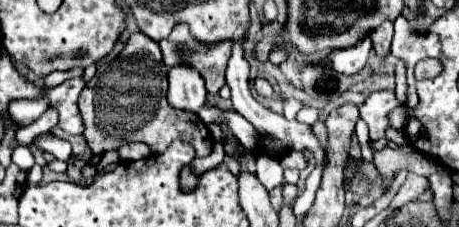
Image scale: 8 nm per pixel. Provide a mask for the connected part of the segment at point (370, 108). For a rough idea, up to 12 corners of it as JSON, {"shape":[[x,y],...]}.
{"shape":[[384,92],[384,102],[364,102],[362,120],[370,128],[370,140],[384,138],[390,128],[386,102],[400,100]]}

